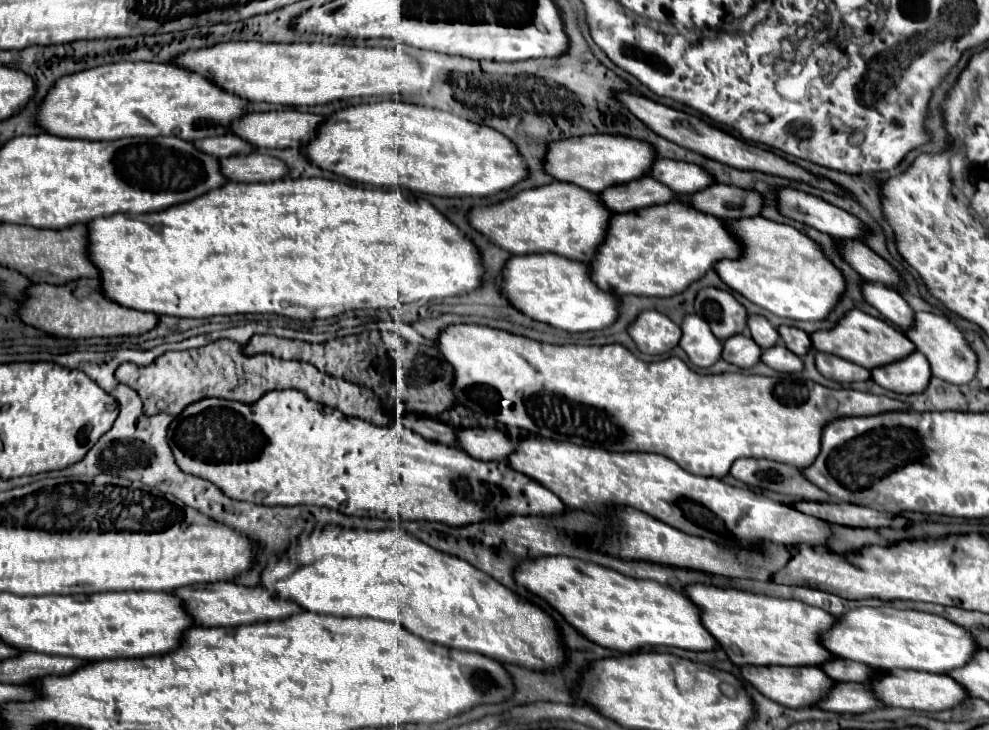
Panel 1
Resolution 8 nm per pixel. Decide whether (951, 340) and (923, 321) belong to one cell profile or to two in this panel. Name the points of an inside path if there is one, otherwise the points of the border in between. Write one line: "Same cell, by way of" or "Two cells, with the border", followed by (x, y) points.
Same cell, by way of (936, 332)

